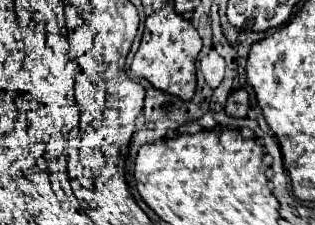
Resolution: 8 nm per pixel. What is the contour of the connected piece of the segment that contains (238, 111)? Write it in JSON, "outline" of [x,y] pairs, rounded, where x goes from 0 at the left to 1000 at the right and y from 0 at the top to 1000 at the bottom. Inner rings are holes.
{"outline":[[[765,391],[765,400],[740,400],[721,436],[721,462],[714,462],[714,498],[727,516],[752,516],[752,524],[771,524],[784,516],[784,489],[790,489],[790,418]]]}

